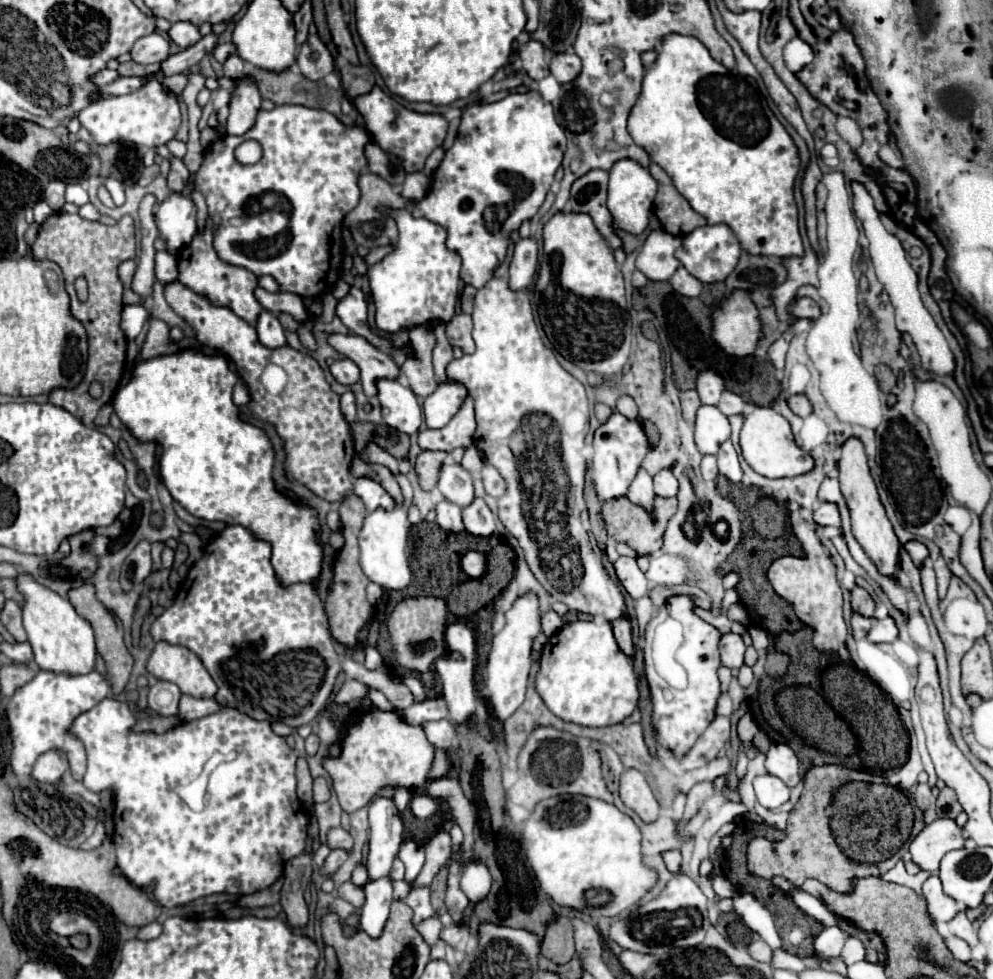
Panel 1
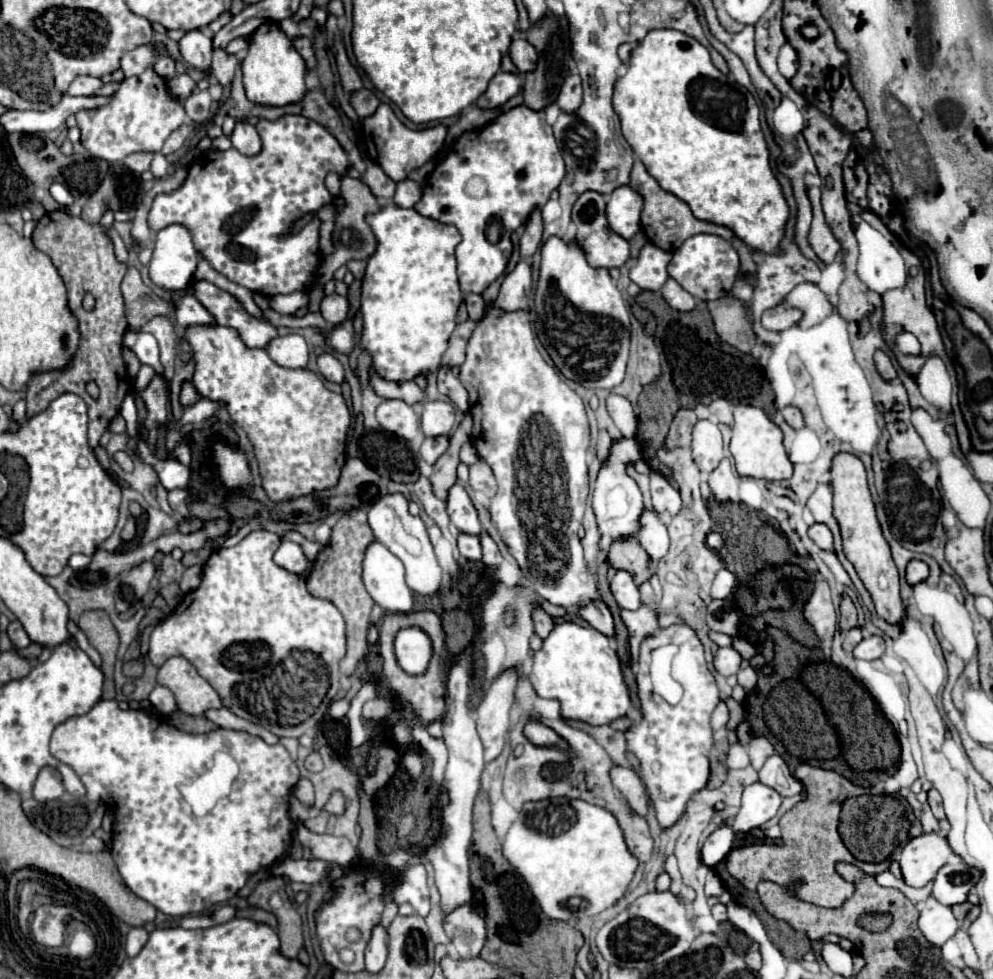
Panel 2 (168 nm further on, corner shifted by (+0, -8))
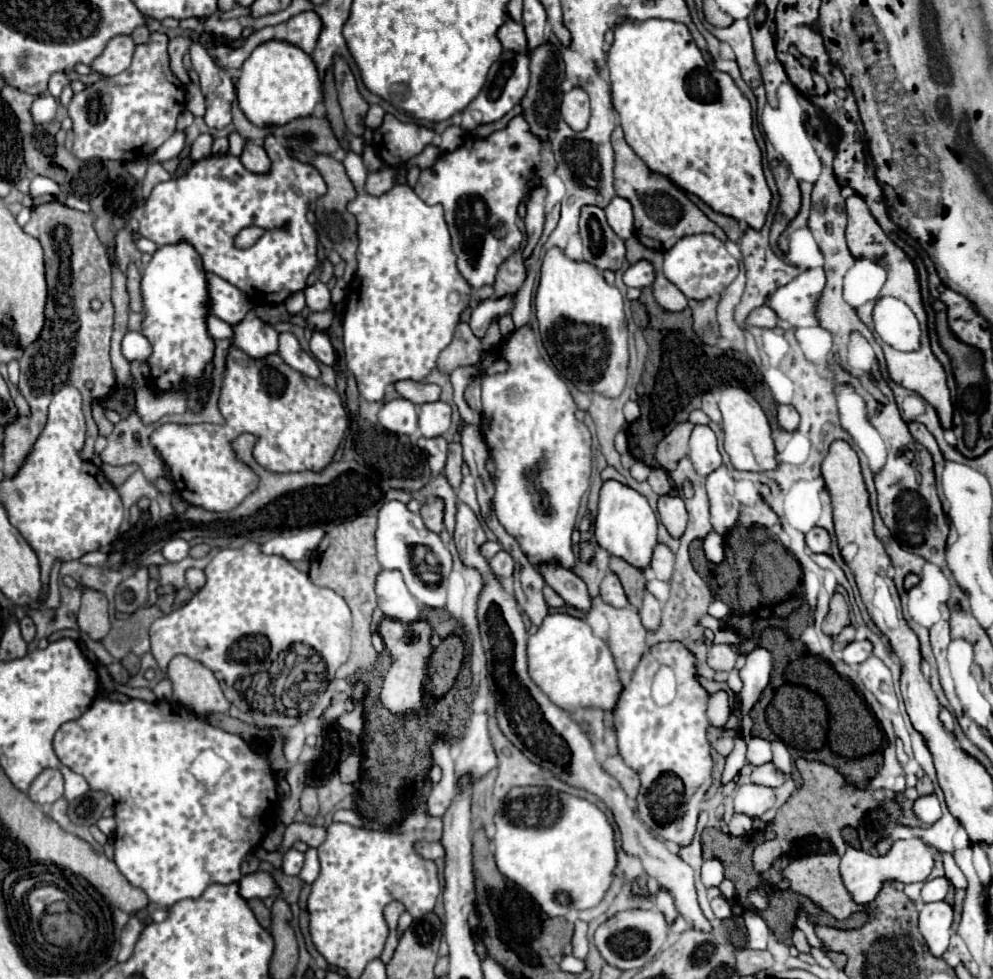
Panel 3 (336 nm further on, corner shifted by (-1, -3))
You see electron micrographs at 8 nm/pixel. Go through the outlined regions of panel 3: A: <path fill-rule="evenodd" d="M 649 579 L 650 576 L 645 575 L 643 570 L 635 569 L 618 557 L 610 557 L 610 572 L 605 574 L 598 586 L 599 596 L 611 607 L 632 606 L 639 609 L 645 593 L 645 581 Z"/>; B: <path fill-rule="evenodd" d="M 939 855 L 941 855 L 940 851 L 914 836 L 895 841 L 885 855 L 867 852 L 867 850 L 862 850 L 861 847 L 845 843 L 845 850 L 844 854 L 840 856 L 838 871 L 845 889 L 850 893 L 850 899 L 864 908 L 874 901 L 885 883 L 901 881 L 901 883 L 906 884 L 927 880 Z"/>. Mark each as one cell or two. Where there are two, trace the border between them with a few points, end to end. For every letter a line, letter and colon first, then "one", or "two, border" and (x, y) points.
A: two, border (610, 572), (618, 579), (630, 605)
B: one

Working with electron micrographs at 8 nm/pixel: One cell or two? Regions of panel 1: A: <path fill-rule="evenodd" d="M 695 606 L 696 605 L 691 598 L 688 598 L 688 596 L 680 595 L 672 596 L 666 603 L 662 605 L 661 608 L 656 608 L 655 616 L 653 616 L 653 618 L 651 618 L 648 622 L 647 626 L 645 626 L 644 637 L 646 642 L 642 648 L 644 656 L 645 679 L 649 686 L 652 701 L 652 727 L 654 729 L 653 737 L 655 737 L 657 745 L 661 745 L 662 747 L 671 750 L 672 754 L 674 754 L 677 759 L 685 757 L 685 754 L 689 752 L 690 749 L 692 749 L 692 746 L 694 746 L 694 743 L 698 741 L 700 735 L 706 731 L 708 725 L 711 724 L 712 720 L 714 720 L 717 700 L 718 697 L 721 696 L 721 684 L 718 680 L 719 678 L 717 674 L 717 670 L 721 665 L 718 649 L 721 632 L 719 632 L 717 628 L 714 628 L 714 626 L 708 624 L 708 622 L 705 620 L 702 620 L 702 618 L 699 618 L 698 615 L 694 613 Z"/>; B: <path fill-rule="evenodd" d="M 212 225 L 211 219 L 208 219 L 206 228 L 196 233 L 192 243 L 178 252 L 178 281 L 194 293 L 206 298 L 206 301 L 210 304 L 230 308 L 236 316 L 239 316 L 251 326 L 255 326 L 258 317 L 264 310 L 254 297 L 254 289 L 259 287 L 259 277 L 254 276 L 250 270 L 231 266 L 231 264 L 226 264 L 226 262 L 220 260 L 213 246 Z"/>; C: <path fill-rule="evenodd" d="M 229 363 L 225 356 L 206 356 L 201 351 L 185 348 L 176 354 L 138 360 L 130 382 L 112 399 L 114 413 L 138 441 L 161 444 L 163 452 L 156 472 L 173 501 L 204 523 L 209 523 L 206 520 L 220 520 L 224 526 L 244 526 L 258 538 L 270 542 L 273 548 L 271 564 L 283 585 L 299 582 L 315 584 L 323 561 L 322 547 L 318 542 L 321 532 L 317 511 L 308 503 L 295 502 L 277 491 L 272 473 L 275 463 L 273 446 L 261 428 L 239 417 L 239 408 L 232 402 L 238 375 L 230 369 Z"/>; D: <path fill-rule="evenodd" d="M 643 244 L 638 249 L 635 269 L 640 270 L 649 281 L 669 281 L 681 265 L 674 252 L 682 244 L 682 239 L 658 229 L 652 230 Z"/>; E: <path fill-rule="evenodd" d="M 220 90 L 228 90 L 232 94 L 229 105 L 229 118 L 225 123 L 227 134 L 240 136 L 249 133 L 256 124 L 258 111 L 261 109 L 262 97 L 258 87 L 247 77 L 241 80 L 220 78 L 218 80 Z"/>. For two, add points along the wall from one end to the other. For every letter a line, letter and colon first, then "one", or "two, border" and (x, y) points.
A: one
B: one
C: one
D: one
E: one

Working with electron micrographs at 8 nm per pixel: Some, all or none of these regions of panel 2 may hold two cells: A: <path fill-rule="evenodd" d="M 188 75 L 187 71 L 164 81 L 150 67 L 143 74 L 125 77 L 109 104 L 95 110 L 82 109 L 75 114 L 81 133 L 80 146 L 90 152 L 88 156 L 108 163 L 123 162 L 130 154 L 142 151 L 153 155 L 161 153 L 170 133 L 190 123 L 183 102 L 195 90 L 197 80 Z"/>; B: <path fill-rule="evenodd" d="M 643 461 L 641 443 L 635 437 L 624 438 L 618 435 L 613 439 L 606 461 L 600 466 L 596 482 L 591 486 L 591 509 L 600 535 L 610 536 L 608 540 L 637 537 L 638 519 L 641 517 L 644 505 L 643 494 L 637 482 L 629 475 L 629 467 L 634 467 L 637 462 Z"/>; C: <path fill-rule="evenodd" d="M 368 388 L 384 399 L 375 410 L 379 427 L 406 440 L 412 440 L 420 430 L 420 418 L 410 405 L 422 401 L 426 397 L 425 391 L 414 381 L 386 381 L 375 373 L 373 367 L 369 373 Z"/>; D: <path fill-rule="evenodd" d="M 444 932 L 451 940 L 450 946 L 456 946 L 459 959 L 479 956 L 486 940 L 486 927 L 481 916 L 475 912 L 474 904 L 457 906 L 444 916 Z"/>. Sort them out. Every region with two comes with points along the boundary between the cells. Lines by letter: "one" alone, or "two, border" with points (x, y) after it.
A: two, border (166, 81), (167, 89), (171, 95), (182, 103)
B: one
C: two, border (384, 399), (399, 398), (411, 404)
D: one

